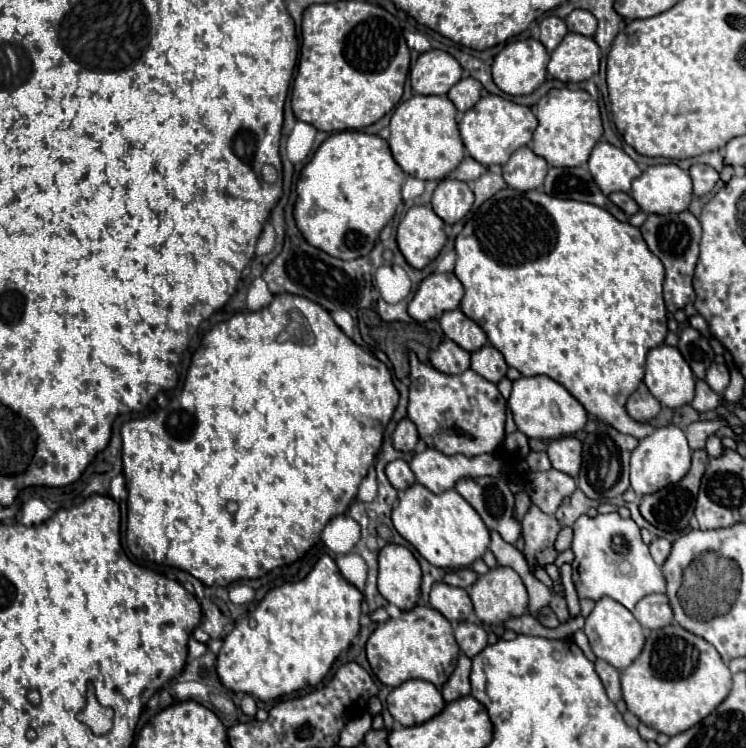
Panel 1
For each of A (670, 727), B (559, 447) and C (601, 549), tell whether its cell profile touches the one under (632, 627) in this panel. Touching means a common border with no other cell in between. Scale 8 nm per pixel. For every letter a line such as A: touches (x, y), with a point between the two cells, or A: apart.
A: touches (638, 654)
B: apart
C: touches (616, 601)

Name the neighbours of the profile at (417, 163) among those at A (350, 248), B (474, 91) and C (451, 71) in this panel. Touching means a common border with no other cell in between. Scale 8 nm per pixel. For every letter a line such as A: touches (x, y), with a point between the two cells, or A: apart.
A: touches (395, 159)
B: touches (452, 103)
C: touches (430, 94)

